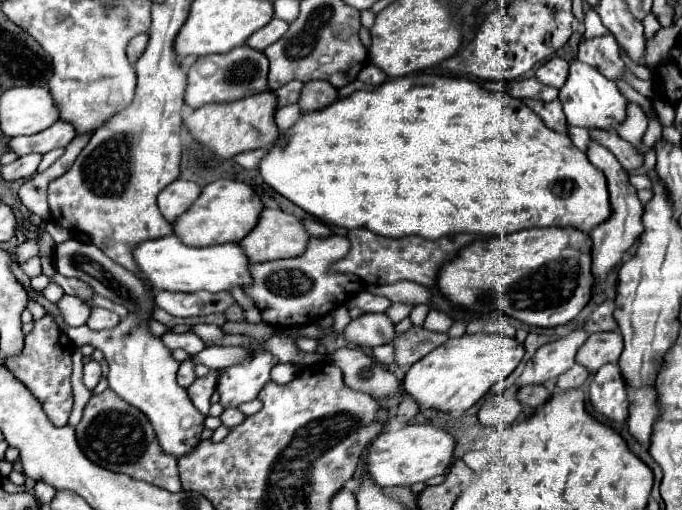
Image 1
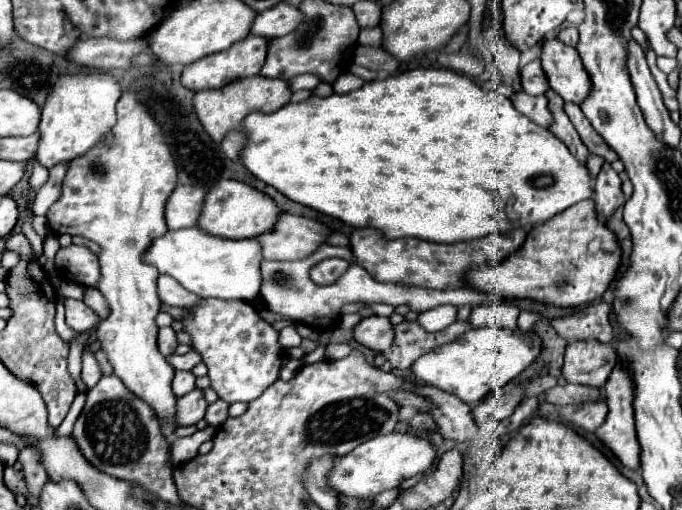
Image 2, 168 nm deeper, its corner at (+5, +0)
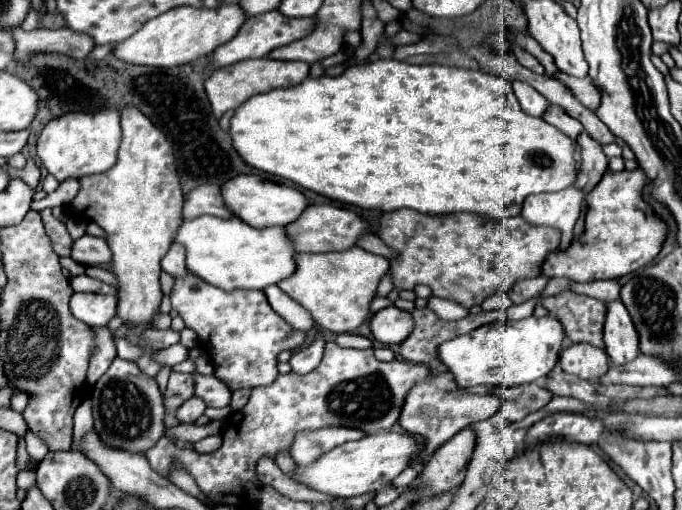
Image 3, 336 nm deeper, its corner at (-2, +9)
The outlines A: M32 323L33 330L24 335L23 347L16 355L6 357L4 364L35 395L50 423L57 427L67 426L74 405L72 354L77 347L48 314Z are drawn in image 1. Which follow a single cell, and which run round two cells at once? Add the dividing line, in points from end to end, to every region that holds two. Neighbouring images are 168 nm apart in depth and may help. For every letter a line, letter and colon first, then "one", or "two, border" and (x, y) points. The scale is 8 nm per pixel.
A: one

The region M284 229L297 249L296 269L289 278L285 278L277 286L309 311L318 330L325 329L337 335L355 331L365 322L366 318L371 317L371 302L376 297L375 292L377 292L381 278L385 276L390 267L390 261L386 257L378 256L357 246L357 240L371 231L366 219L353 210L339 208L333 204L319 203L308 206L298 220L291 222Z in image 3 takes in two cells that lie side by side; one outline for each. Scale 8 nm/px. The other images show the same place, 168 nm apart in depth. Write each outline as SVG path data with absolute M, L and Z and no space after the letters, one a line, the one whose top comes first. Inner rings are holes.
M313 204L303 211L301 217L284 227L294 243L297 253L328 253L342 252L357 245L357 240L371 231L364 217L353 210L339 208L333 204Z
M357 245L342 252L297 253L295 263L295 272L277 286L309 311L318 330L325 329L337 335L355 331L371 317L371 302L390 267L386 257Z

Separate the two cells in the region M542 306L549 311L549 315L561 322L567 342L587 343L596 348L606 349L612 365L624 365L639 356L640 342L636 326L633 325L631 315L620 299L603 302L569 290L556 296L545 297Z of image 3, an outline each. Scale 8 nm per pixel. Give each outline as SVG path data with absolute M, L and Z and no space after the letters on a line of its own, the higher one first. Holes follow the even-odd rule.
M569 290L556 296L545 297L542 306L549 311L549 315L561 322L567 342L587 343L596 348L606 349L605 302Z
M621 300L605 302L604 342L612 365L624 365L639 356L640 342L636 326Z

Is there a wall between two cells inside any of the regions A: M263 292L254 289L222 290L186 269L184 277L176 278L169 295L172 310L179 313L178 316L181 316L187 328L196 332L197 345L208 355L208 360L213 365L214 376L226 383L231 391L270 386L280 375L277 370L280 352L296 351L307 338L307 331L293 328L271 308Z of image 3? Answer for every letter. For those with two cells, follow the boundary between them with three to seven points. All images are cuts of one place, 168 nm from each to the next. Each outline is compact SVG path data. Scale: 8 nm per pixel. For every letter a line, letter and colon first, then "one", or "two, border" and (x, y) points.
A: one

